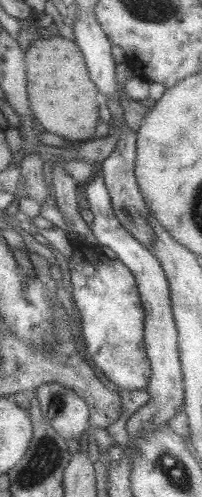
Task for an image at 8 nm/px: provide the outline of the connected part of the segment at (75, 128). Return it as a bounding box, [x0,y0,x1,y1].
[25,35,100,141]

